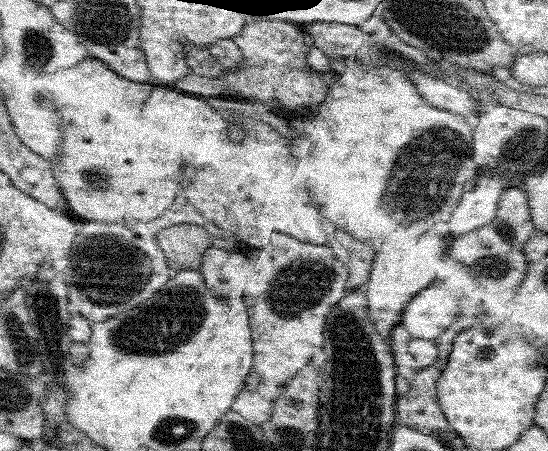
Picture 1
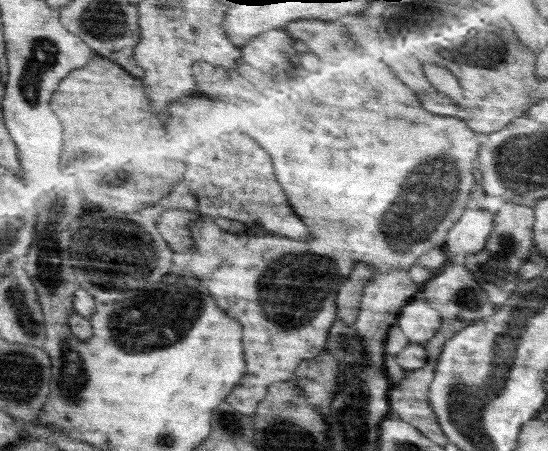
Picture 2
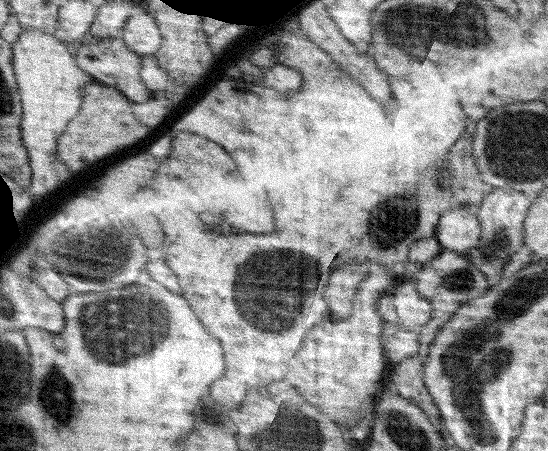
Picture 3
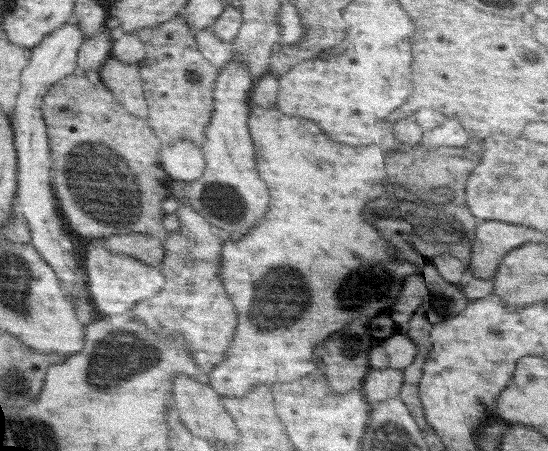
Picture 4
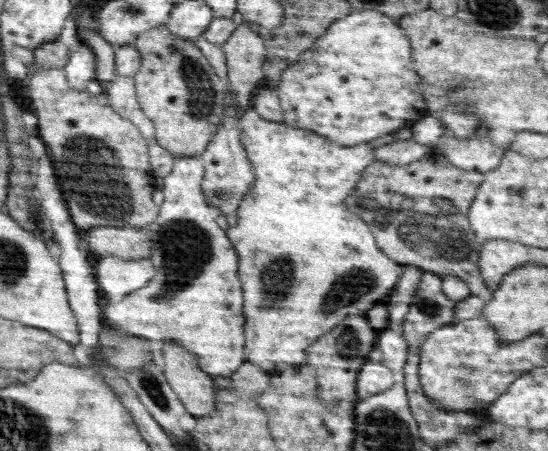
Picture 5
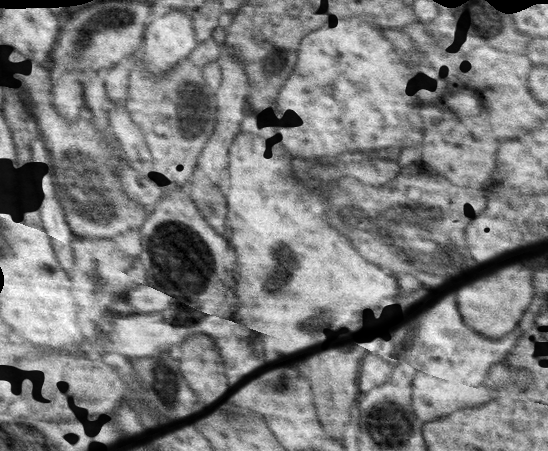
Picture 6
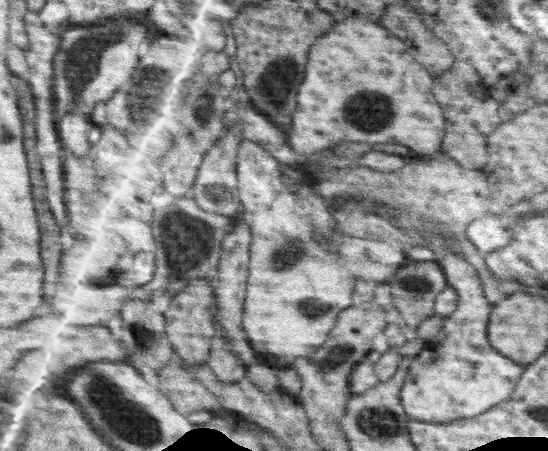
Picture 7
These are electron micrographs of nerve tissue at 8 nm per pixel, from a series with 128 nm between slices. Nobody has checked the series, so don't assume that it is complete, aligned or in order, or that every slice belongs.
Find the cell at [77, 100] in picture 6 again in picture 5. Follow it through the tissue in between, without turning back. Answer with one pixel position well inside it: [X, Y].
[81, 69]

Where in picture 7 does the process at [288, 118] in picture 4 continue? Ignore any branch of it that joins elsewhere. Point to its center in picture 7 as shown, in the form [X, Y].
[295, 289]

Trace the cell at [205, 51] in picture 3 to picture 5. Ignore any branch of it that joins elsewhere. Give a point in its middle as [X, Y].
[176, 86]

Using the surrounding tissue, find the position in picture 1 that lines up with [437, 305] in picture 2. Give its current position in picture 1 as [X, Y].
[440, 302]

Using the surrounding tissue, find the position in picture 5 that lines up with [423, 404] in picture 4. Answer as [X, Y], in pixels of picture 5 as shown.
[420, 395]

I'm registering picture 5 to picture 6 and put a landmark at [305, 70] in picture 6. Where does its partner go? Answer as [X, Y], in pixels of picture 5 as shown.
[315, 69]

